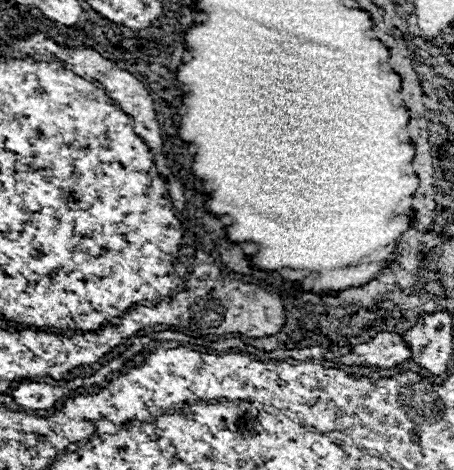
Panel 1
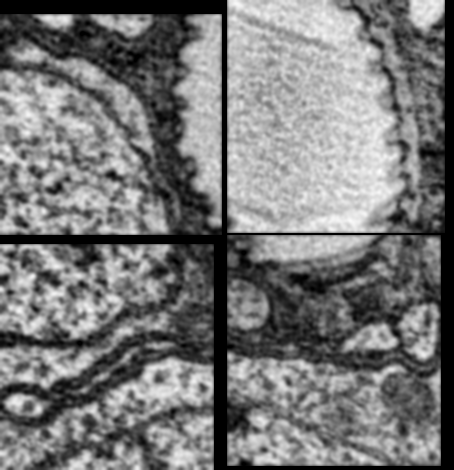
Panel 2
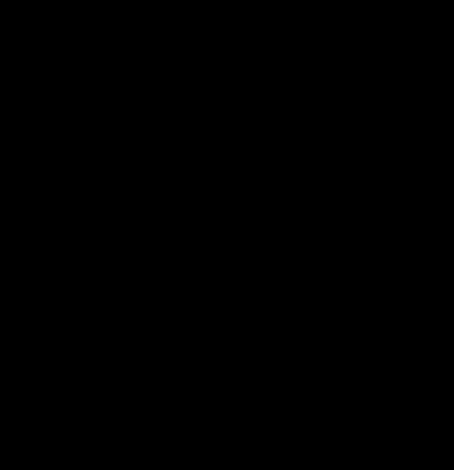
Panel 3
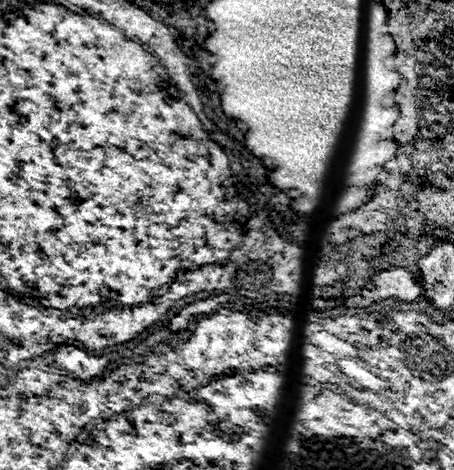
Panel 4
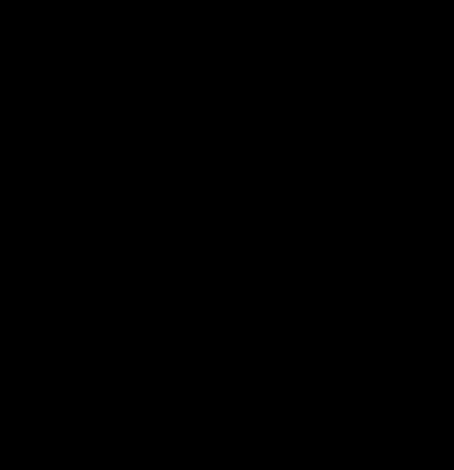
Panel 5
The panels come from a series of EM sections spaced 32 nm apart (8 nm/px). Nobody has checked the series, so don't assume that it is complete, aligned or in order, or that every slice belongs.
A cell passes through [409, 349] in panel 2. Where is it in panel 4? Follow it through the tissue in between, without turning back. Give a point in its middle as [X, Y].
[440, 272]

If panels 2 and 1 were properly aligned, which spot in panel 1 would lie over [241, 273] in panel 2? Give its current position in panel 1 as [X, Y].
[254, 278]

